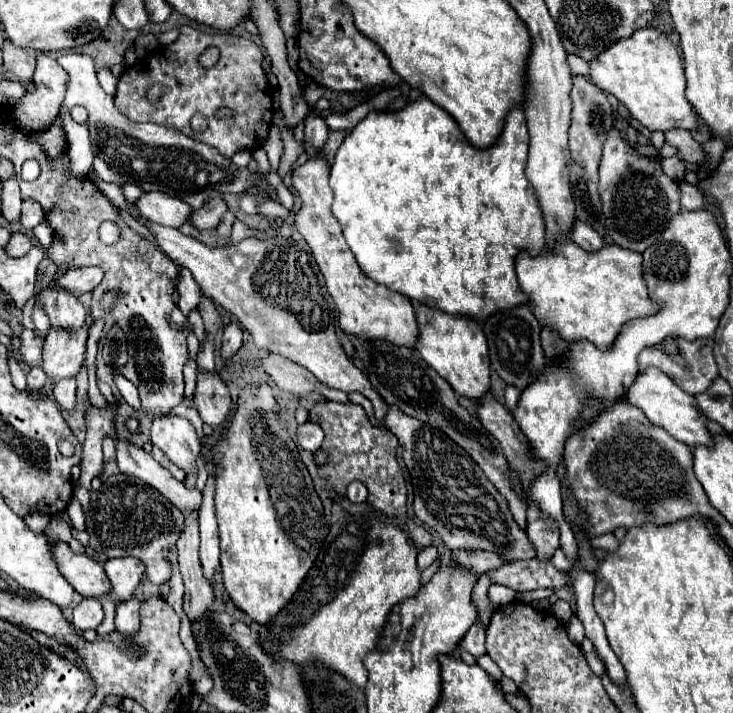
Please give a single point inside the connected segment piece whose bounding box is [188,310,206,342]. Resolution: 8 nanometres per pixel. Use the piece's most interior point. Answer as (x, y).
(195, 321)

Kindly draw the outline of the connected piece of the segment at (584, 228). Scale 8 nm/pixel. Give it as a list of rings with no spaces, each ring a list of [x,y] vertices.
[[[574,220],[570,228],[570,240],[582,246],[584,250],[600,250],[604,246],[602,236],[590,224],[580,222],[580,220]]]

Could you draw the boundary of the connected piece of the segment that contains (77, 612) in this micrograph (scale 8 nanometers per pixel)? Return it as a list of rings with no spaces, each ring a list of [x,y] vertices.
[[[84,598],[80,604],[74,608],[74,618],[72,624],[76,630],[88,630],[96,628],[104,618],[104,610],[96,598]]]

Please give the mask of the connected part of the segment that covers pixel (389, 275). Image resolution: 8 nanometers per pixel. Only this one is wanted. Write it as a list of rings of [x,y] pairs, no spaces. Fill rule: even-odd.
[[[418,96],[414,102],[408,102],[402,110],[398,112],[368,112],[364,120],[356,124],[356,128],[344,138],[342,146],[336,152],[336,158],[332,162],[330,170],[330,186],[334,190],[334,202],[332,202],[332,214],[340,222],[344,238],[354,252],[360,268],[376,282],[390,286],[392,290],[408,296],[410,300],[424,302],[432,308],[444,310],[448,314],[460,314],[460,316],[472,316],[476,320],[484,320],[490,312],[500,310],[500,308],[510,308],[518,304],[526,304],[526,296],[522,294],[516,272],[514,272],[514,258],[522,250],[542,250],[546,246],[546,224],[544,224],[544,214],[538,202],[538,196],[534,188],[530,186],[524,168],[526,168],[526,158],[528,158],[528,128],[526,128],[526,118],[524,110],[520,106],[512,108],[506,116],[506,124],[498,140],[490,148],[476,148],[468,142],[468,138],[462,134],[458,128],[456,120],[430,102],[426,96]]]

